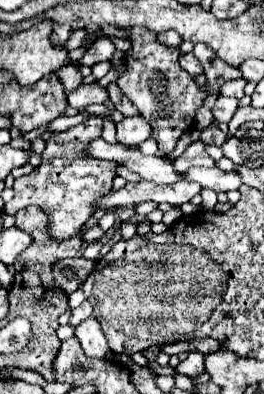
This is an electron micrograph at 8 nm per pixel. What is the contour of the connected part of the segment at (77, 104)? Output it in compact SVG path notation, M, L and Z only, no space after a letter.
M91 83L91 85L79 85L73 93L69 93L67 95L67 103L71 105L71 107L75 107L75 109L85 109L87 105L91 105L91 103L105 103L109 99L109 95L107 95L107 91L105 89L101 89L97 83Z

